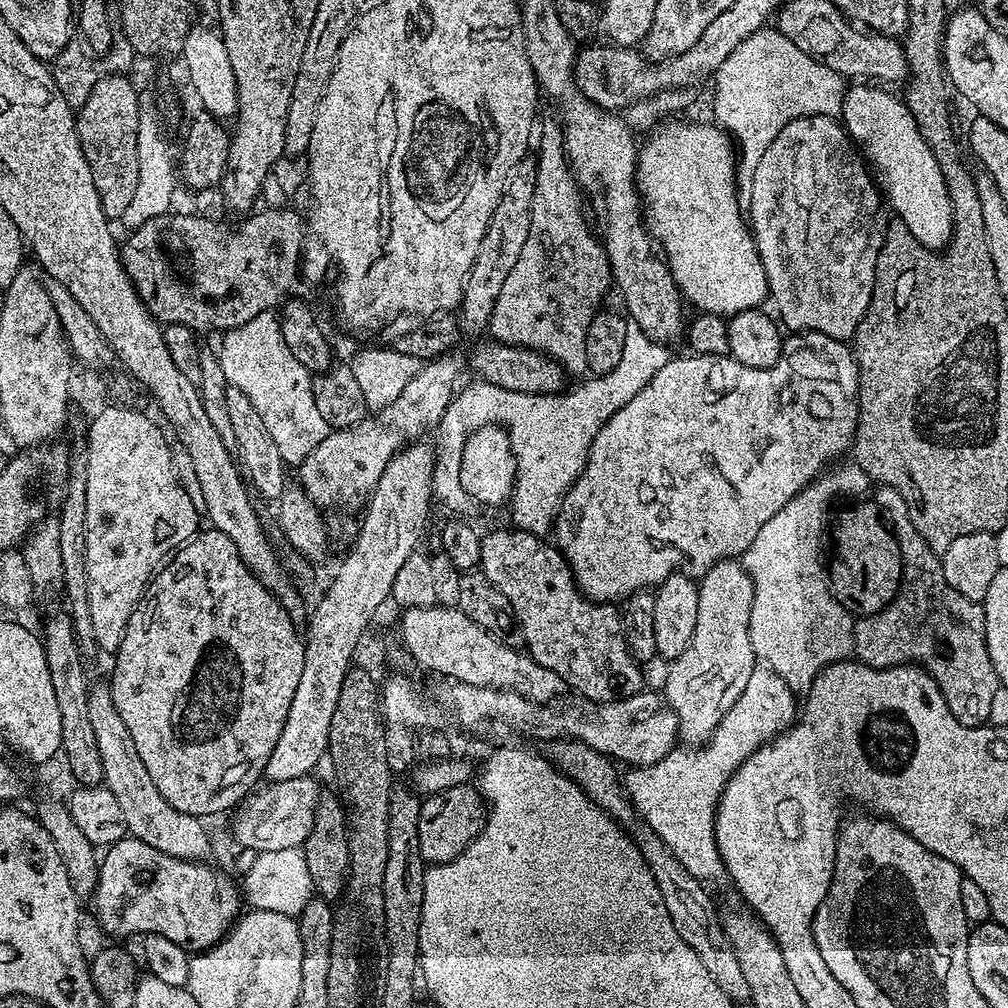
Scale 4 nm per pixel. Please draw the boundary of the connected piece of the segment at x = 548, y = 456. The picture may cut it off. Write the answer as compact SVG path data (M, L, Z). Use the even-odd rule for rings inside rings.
M629 322L626 326L626 343L622 345L622 359L618 366L614 366L612 372L601 376L592 376L592 384L580 384L577 388L569 387L563 392L515 392L506 390L502 386L494 386L490 382L479 378L473 379L473 384L468 384L464 389L457 391L452 401L446 406L438 425L440 432L440 444L435 445L436 465L434 466L434 478L432 479L432 491L435 499L440 500L448 508L464 508L470 504L470 498L466 490L460 484L460 463L462 462L462 450L470 438L480 428L499 426L508 433L508 441L512 447L512 456L516 460L516 484L512 487L510 505L512 504L511 523L523 532L533 532L535 536L547 537L553 531L556 513L560 510L560 501L568 493L568 488L580 476L584 464L588 460L588 450L598 430L613 416L617 408L623 406L624 401L634 398L662 366L670 358L669 349L652 340L637 324Z

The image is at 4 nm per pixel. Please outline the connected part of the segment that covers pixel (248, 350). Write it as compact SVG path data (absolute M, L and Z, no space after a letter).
M257 312L250 322L223 333L221 340L224 341L218 347L218 355L229 387L241 390L253 403L270 438L278 445L280 460L299 466L332 430L314 403L312 374L290 354L286 342L282 342L277 313Z

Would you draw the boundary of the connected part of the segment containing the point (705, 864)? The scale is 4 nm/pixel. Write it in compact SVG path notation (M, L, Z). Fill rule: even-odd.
M757 666L750 674L750 682L746 682L746 690L738 697L738 702L726 710L722 722L714 730L714 734L705 744L699 746L686 746L681 750L673 750L666 754L664 760L647 766L636 766L631 769L629 776L623 777L622 783L628 799L632 801L639 817L645 824L650 825L654 834L658 834L660 841L672 850L677 858L694 874L694 878L701 882L708 880L724 880L726 873L724 863L718 854L716 845L716 807L722 798L722 790L726 782L764 744L768 743L781 732L792 727L798 716L798 696L772 668Z

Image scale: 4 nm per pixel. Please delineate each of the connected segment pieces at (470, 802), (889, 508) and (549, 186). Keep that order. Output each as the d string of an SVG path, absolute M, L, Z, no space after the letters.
M471 783L450 786L450 790L429 795L421 803L418 814L418 850L425 865L445 864L458 858L458 854L478 838L487 818L486 801L479 787Z
M883 486L875 489L874 502L880 508L885 524L898 542L898 550L902 558L902 574L900 589L895 598L885 608L869 616L859 617L852 625L854 634L854 656L861 664L869 664L872 668L893 668L899 664L914 664L929 672L950 708L950 714L962 722L962 726L979 728L987 725L992 719L990 706L994 706L994 694L998 694L1000 679L994 670L994 662L990 662L990 650L986 646L986 618L983 603L976 603L970 598L954 590L943 574L941 557L930 546L926 546L926 538L918 534L914 522L910 518L910 510L906 506L906 498L898 494L898 490Z
M559 127L552 128L544 136L544 145L540 148L540 156L536 160L536 185L534 186L534 202L530 218L530 234L526 238L526 246L522 246L522 254L518 254L518 262L514 262L514 270L506 274L506 282L502 282L502 290L498 290L498 300L494 302L494 310L490 321L490 334L493 339L503 344L517 344L519 348L530 348L545 356L551 356L565 373L576 376L588 372L586 362L586 330L596 316L608 287L613 287L612 268L608 265L608 256L604 253L604 245L588 229L584 221L586 204L580 201L582 189L576 183L576 177L568 166L568 158L564 154L564 138Z

